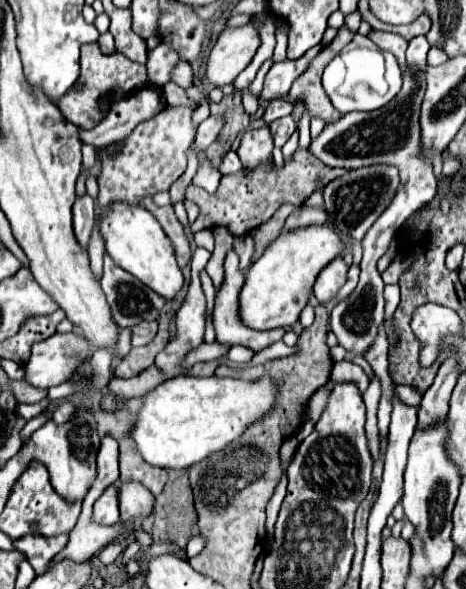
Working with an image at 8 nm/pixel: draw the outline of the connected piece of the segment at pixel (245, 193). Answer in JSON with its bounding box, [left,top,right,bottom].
[187,150,347,236]

